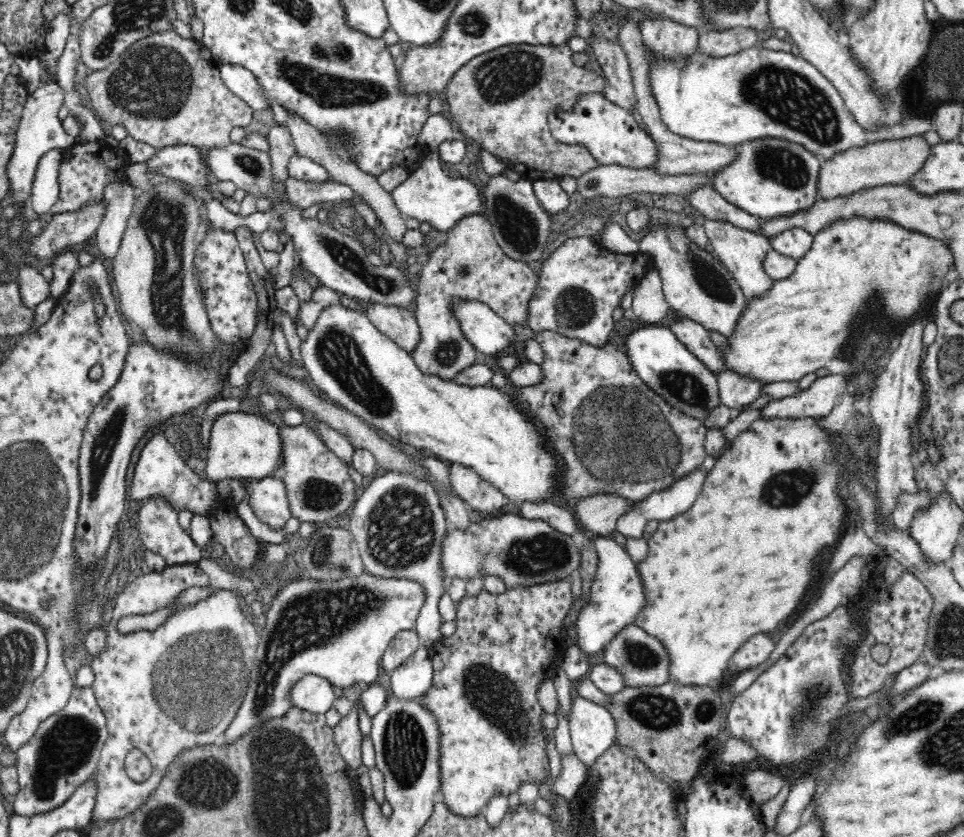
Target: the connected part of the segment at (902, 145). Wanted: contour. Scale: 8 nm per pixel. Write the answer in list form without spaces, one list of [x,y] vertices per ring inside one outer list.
[[[913,135],[904,139],[884,140],[872,147],[860,147],[822,162],[820,174],[820,195],[823,199],[843,198],[858,190],[876,188],[883,185],[904,185],[918,176],[930,158],[934,144],[923,135]]]

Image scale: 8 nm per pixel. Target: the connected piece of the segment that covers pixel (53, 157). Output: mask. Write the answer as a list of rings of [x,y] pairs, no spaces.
[[[50,150],[40,159],[31,187],[32,207],[38,215],[51,212],[60,198],[60,163],[63,151]]]

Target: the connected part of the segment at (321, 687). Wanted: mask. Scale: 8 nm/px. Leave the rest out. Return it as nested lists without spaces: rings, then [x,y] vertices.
[[[314,675],[304,676],[293,692],[292,702],[295,706],[321,714],[333,707],[337,694],[327,679]]]

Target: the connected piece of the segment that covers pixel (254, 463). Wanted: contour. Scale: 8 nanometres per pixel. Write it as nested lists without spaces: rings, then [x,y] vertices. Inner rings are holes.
[[[242,411],[224,413],[213,424],[209,471],[205,480],[216,484],[228,479],[259,481],[278,476],[286,467],[287,452],[287,441],[283,439],[281,424],[276,420],[262,419]]]

